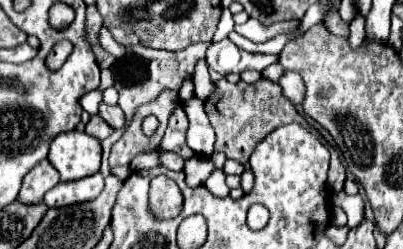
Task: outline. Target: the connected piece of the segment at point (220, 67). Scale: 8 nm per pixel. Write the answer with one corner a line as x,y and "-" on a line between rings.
229,38
209,44
205,58
207,58
209,68
217,70
223,76
227,76
229,72
241,74
243,70
249,70
249,68
261,72
263,68
267,68
269,64
273,64
277,60
277,56
245,52
245,50
237,48

